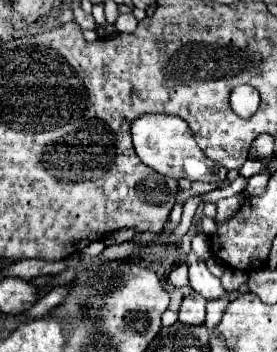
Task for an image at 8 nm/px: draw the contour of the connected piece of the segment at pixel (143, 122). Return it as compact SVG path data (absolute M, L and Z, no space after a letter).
M146 114L132 122L132 140L134 140L134 150L140 156L140 160L164 176L170 176L174 180L186 178L192 182L194 180L200 180L200 182L226 180L226 170L214 164L208 156L204 156L204 152L194 140L192 130L180 116Z

